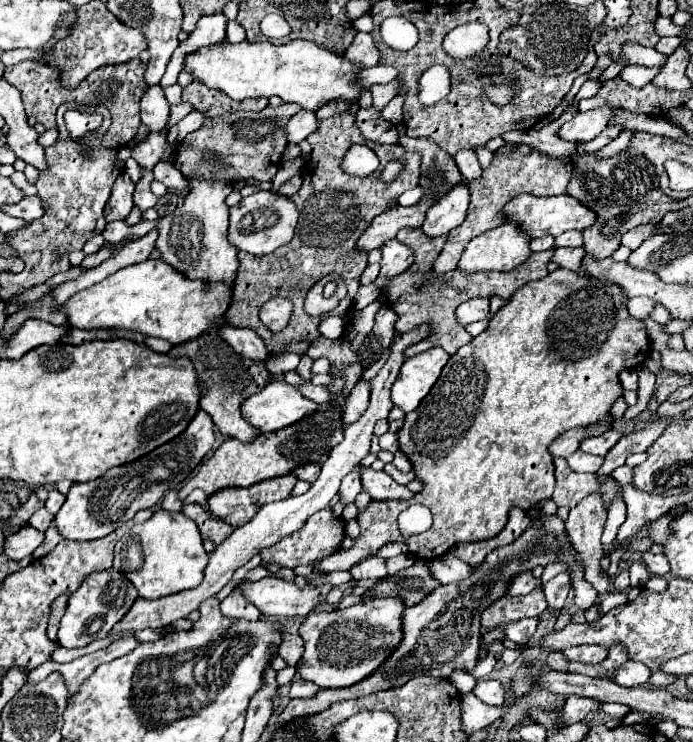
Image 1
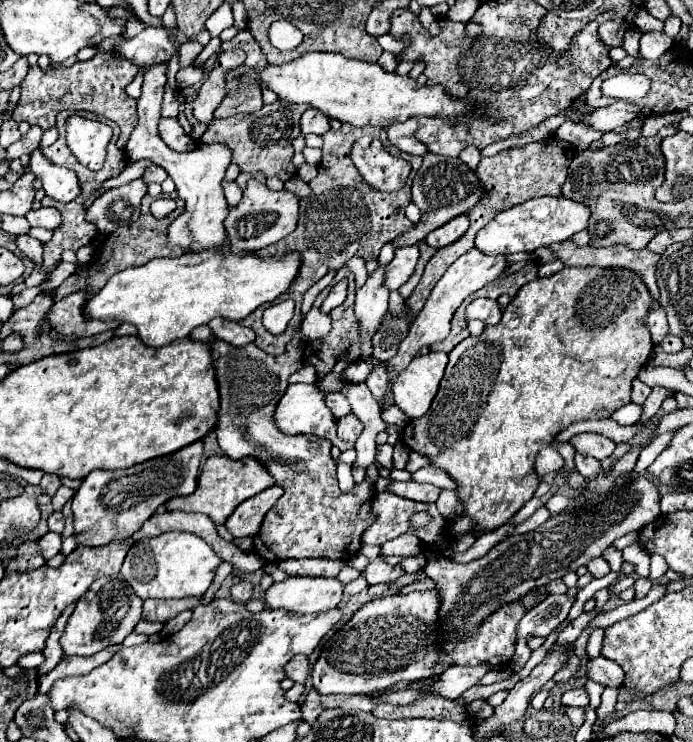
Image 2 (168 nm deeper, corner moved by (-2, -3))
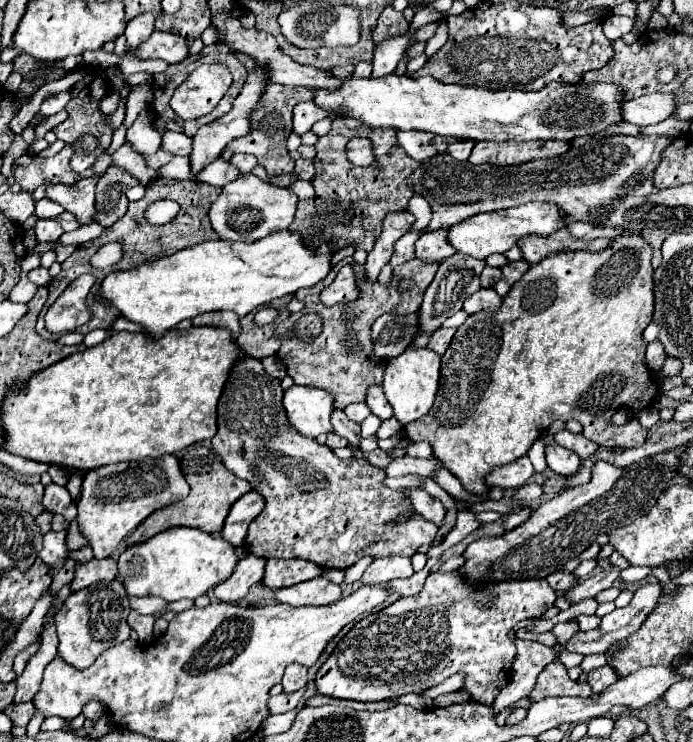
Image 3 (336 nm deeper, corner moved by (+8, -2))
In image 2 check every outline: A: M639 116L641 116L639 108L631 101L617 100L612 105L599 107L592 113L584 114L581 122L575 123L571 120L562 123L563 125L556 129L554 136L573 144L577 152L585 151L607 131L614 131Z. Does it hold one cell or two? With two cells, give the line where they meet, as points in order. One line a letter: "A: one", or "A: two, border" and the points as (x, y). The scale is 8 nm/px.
A: two, border (580, 122), (586, 127), (589, 126), (604, 133)

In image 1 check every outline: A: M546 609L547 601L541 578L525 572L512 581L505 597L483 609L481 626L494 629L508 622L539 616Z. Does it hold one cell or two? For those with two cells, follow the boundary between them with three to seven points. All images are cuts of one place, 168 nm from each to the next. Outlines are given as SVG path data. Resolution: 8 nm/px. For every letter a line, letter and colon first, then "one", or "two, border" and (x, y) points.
A: two, border (542, 588), (535, 587), (528, 593), (506, 596)

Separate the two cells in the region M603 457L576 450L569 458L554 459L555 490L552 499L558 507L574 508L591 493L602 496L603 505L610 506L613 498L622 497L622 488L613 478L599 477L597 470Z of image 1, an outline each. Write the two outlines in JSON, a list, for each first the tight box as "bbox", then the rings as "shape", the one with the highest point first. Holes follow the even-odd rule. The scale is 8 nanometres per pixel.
[{"bbox":[565,450,603,473],"shape":[[[576,450],[574,454],[570,454],[569,458],[565,458],[567,464],[574,472],[579,473],[597,473],[603,464],[603,457],[587,454],[583,450]]]},{"bbox":[551,458,622,509],"shape":[[[564,458],[554,459],[554,476],[555,490],[551,497],[558,507],[566,506],[568,509],[572,509],[591,493],[599,493],[602,496],[603,505],[606,506],[610,506],[613,498],[622,497],[622,488],[616,480],[613,480],[611,477],[599,477],[598,473],[574,472]]]}]

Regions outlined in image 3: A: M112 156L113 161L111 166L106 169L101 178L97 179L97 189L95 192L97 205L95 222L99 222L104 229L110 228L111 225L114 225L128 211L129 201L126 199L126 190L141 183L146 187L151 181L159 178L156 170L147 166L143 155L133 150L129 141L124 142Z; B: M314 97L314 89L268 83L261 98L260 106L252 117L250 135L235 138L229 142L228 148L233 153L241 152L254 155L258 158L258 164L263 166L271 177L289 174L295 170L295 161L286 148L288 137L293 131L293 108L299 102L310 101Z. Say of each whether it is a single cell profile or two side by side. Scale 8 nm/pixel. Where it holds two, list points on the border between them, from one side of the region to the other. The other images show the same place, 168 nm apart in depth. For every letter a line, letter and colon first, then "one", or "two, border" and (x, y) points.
A: two, border (111, 165), (124, 167), (141, 182)
B: one

